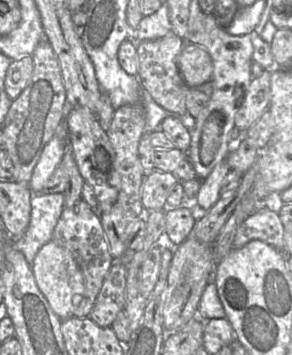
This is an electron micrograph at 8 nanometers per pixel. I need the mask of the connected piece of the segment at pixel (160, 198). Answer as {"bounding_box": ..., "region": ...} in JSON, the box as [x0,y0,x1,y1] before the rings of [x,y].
{"bounding_box":[142,170,179,211],"region":[[[155,170],[142,184],[142,205],[148,211],[164,210],[171,188],[179,180],[170,172]]]}

